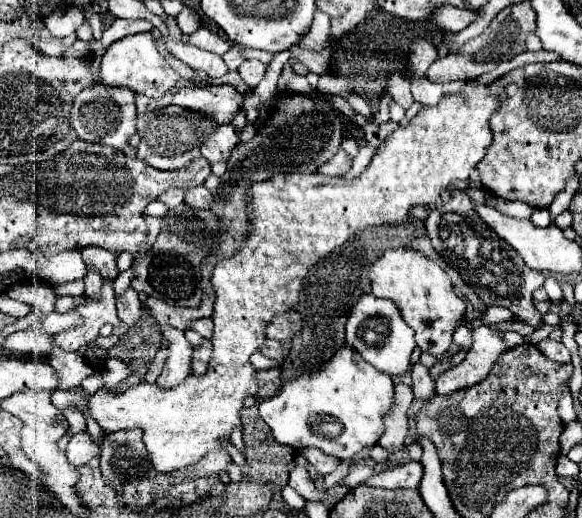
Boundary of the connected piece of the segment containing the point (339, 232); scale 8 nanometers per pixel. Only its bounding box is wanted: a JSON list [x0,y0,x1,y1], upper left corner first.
[88,79,500,473]

